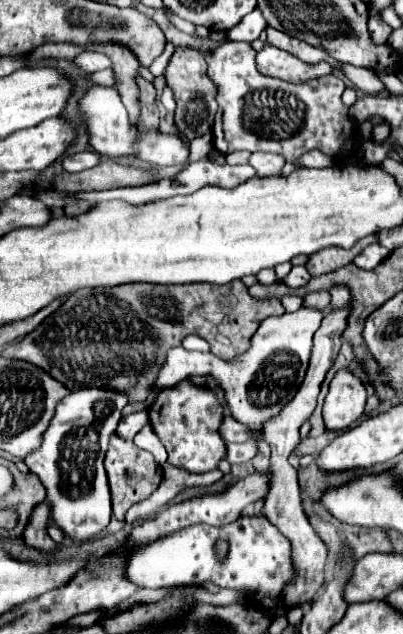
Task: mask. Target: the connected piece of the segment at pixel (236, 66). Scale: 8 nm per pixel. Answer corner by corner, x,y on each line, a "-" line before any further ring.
229,41
217,44
215,48
205,48
209,76
219,86
217,102
221,110
221,128
217,132
217,150
221,154
231,154
235,150
249,150
249,152
273,152
281,154
285,162
295,164
305,152
321,150
329,158
345,158
343,144
353,136
355,122
349,118
349,108
341,102
343,94
343,80
329,74
321,76
303,84
291,84
279,78
261,76
255,68
255,52
251,44
244,41

